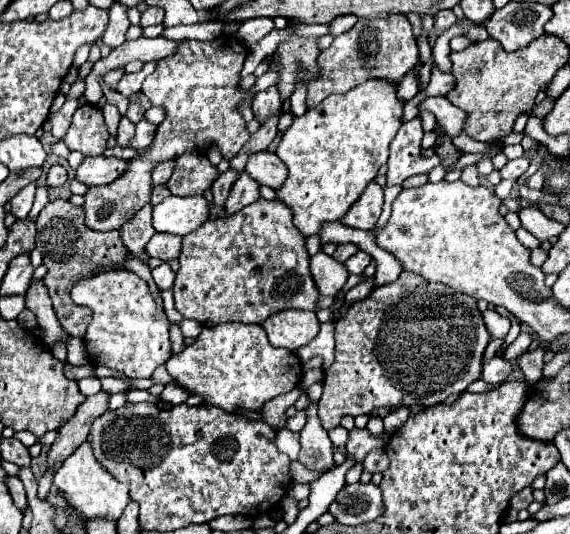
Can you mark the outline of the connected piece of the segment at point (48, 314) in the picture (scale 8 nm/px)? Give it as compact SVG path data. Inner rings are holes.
M33 279L29 283L29 289L25 293L25 307L37 315L39 327L45 329L45 339L43 339L45 345L55 345L55 341L67 341L69 339L69 335L63 331L63 327L61 327L61 323L59 323L59 319L51 307L47 287L41 279L39 281Z

